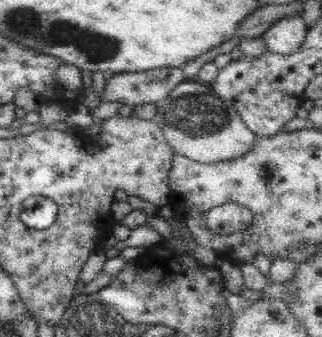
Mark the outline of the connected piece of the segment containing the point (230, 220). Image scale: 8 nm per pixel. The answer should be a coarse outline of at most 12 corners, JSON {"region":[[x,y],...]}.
{"region":[[233,203],[205,216],[217,236],[248,230],[253,215]]}

